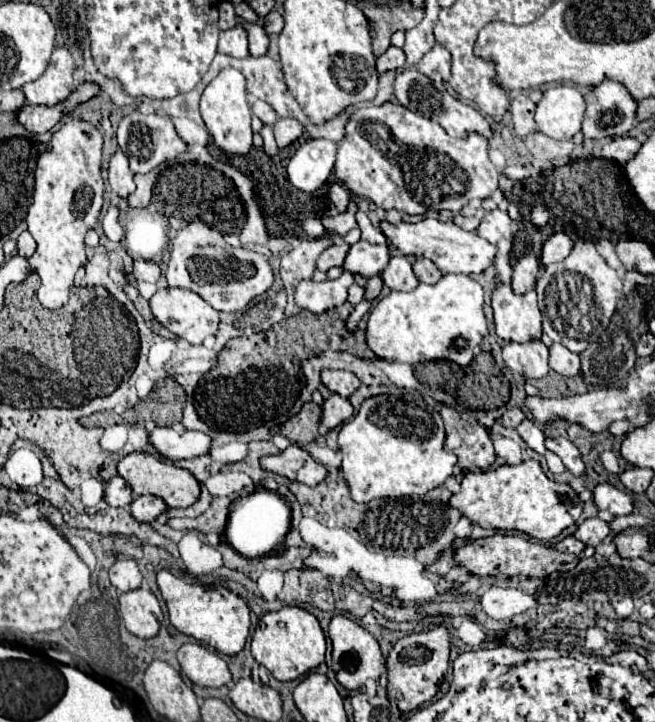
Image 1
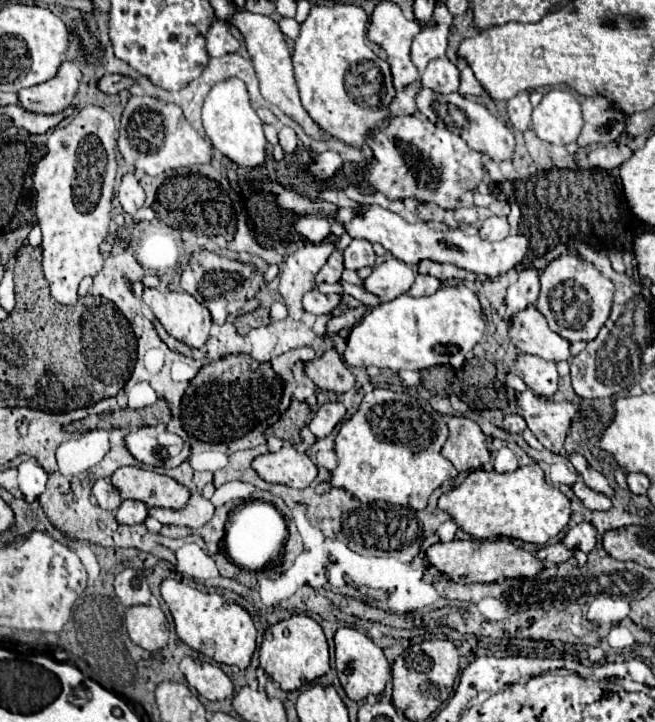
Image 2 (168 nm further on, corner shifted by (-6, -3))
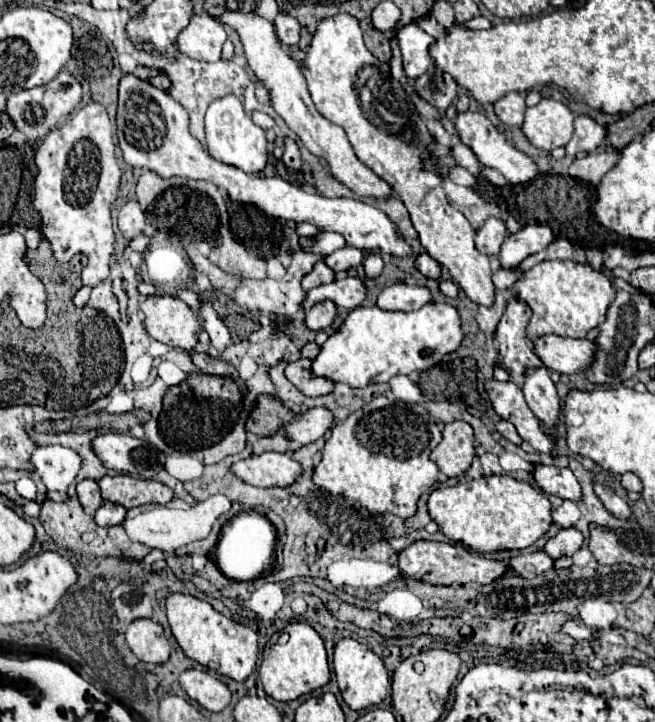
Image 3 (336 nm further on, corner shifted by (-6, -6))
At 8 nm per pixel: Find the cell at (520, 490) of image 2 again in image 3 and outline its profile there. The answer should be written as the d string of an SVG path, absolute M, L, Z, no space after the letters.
M493 475L493 477L479 477L479 479L469 479L465 483L459 483L455 487L445 487L445 489L435 489L429 497L429 515L431 519L441 527L441 531L453 539L459 541L467 547L471 547L477 553L493 553L493 551L503 551L503 549L525 549L531 547L541 535L549 531L553 525L551 519L551 501L547 495L533 487L527 481L517 481L509 475Z

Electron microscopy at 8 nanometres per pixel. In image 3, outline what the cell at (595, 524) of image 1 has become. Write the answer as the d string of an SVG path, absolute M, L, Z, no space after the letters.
M569 527L569 529L561 529L553 539L547 541L545 545L545 553L551 555L553 559L559 559L563 555L575 555L581 547L583 547L583 533L577 531L575 527Z

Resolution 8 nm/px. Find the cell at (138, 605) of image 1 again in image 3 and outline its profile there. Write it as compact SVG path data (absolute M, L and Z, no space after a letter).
M135 619L125 629L131 651L145 663L165 663L169 659L169 643L163 639L163 627L153 619Z

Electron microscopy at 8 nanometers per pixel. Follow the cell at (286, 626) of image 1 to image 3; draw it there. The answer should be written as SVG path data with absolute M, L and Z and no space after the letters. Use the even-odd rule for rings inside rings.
M289 623L283 631L275 633L267 641L265 651L263 651L263 663L259 669L259 677L265 687L265 693L277 701L293 701L305 693L311 693L313 689L323 687L331 677L323 639L309 623ZM281 633L289 633L289 641L285 645L277 643Z

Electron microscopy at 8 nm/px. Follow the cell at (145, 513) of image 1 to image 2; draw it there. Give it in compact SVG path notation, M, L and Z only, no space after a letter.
M123 500L115 510L115 520L119 524L141 524L147 518L147 506L139 504L139 500Z

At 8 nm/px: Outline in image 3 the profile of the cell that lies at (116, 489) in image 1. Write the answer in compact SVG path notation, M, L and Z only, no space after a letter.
M85 479L77 485L77 497L79 497L81 505L89 507L89 509L99 509L103 505L99 483L93 479Z

